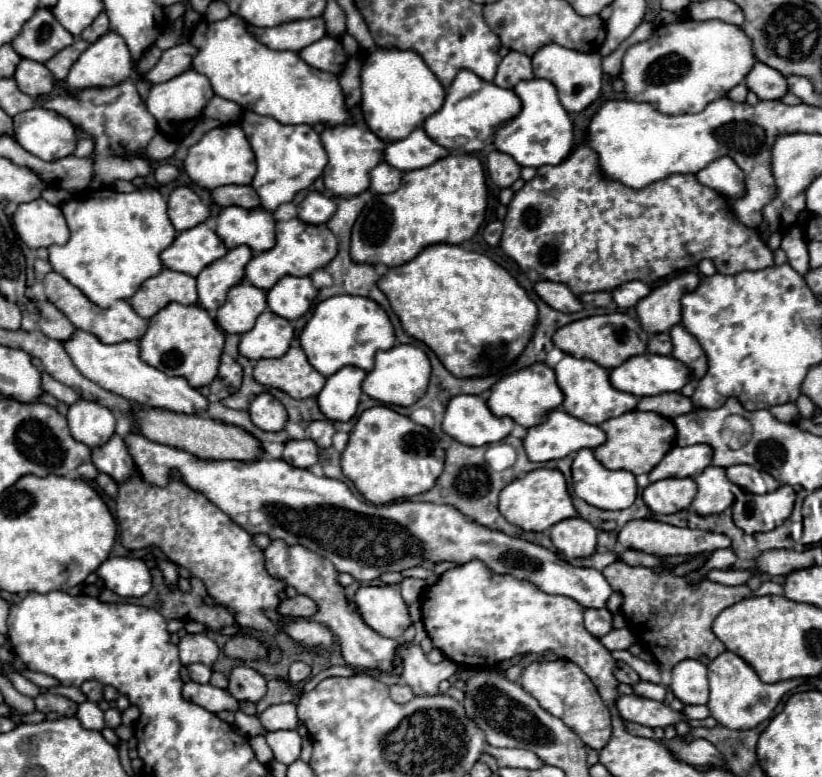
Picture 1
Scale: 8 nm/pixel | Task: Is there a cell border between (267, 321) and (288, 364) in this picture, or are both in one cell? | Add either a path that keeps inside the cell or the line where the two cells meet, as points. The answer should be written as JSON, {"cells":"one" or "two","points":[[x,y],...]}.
{"cells":"two","points":[[255,363],[261,359],[283,357],[283,355],[287,354],[287,351],[290,349],[290,346],[294,344]]}

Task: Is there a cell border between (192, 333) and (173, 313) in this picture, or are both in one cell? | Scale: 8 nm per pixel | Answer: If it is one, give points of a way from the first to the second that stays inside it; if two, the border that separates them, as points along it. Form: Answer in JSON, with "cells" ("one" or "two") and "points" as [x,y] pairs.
{"cells":"one","points":[[186,331]]}

